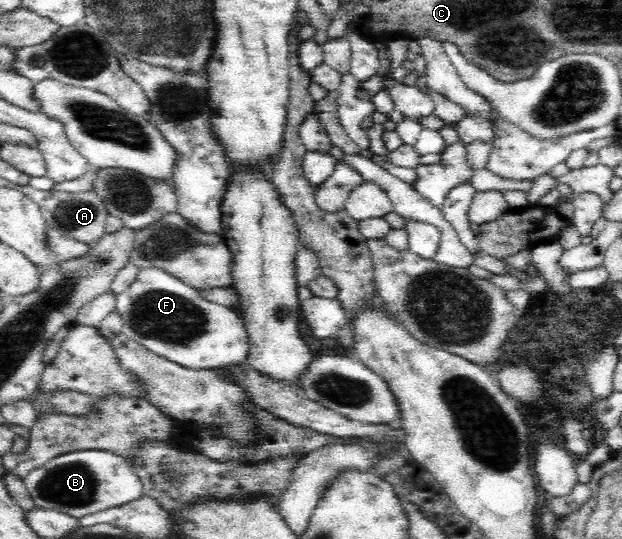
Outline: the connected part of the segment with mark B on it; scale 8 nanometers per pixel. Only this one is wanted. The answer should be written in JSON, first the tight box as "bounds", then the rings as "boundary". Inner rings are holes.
{"bounds":[21,450,142,518],"boundary":[[[76,450],[34,467],[21,479],[39,508],[84,518],[122,506],[142,495],[142,483],[126,458],[107,450]]]}

